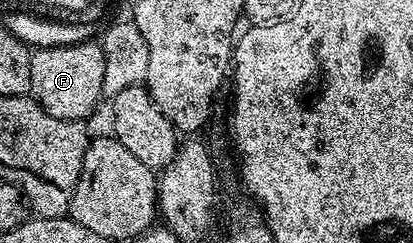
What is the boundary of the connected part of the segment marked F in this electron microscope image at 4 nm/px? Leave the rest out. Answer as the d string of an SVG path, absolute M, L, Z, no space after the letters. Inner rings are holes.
M88 39L78 41L76 45L58 45L48 49L36 48L31 54L31 66L29 67L29 79L31 80L30 92L41 108L49 111L57 119L69 119L70 121L88 120L87 116L99 105L99 100L104 100L103 84L105 83L105 55L102 44Z

